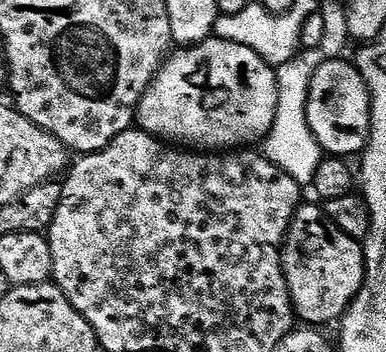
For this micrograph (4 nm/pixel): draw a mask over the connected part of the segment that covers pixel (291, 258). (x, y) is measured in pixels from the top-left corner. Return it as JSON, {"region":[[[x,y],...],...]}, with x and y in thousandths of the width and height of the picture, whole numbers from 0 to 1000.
{"region":[[[782,577],[764,594],[725,696],[725,739],[769,909],[803,929],[873,915],[933,827],[948,778],[930,676],[881,656],[832,580]]]}

